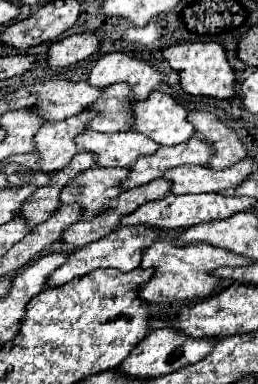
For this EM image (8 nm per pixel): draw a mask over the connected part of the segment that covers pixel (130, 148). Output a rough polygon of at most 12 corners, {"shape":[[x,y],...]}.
{"shape":[[87,130],[81,150],[99,156],[97,166],[133,166],[155,154],[157,142],[133,130]]}

